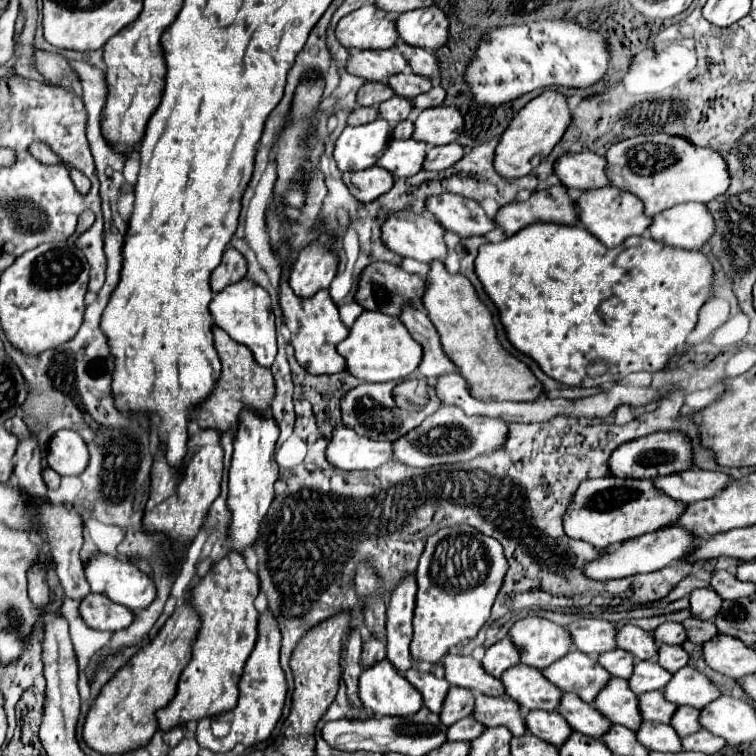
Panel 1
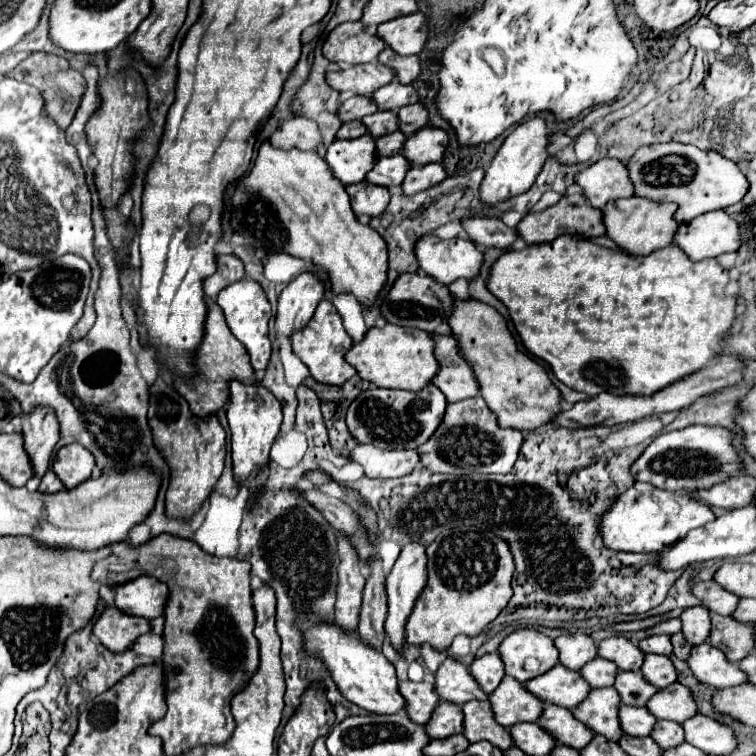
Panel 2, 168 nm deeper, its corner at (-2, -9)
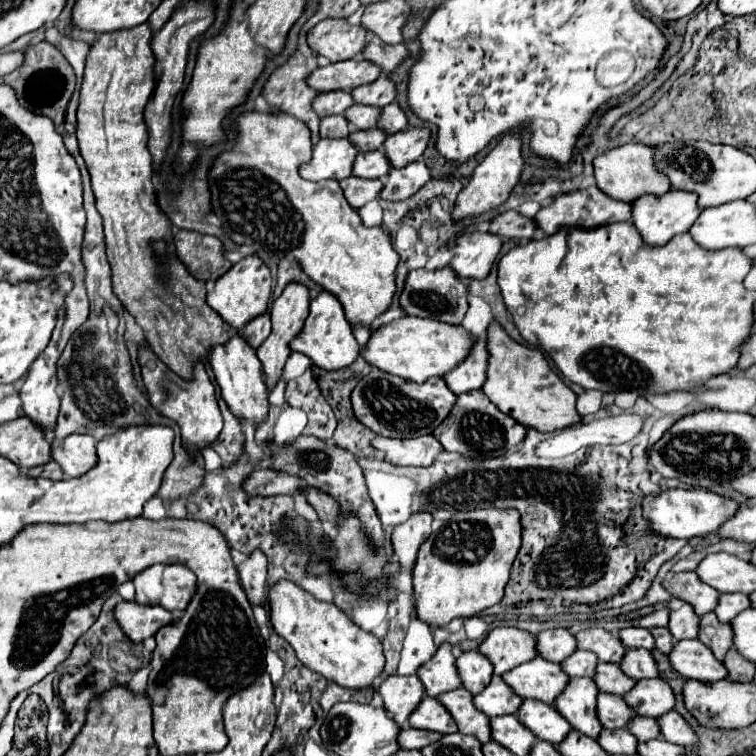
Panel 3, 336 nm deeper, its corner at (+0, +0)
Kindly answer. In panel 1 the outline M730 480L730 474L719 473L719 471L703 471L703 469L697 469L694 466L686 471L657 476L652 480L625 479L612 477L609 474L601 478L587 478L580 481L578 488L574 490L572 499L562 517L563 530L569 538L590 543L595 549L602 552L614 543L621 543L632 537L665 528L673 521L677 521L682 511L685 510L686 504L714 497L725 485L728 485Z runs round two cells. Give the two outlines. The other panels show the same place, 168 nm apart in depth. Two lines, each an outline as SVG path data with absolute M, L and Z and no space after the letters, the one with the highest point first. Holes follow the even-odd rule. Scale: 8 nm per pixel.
M694 466L686 471L652 479L657 491L665 493L670 499L686 504L714 497L725 485L728 485L730 480L730 474L703 471Z
M608 474L580 481L563 514L562 526L569 538L590 543L602 552L614 543L665 528L677 521L685 507L686 503L657 491L651 479L625 479Z

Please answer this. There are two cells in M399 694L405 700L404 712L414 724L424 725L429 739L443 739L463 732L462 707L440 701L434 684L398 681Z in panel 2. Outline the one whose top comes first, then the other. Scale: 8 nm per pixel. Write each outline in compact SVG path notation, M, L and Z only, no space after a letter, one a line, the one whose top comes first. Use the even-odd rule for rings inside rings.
M408 679L398 681L399 694L405 700L404 712L414 724L427 724L437 704L439 696L436 695L434 684L429 682L411 682Z
M440 701L431 718L424 724L429 739L443 739L463 732L462 707Z

